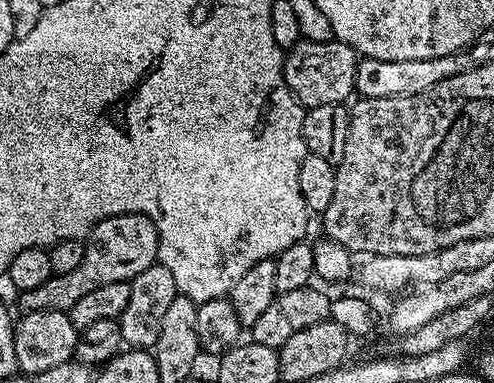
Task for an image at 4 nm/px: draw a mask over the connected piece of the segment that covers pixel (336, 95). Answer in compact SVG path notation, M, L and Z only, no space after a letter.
M336 40L331 42L306 42L292 46L285 54L285 83L302 106L341 104L348 94L354 93L355 68L359 55L347 44Z

